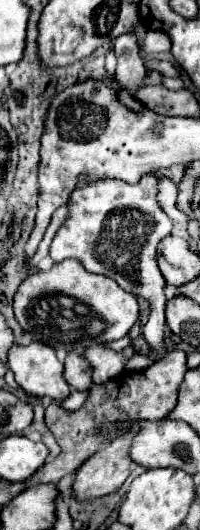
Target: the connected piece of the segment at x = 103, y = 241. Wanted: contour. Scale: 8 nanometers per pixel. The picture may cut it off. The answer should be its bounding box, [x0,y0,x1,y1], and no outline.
[50,175,172,357]

